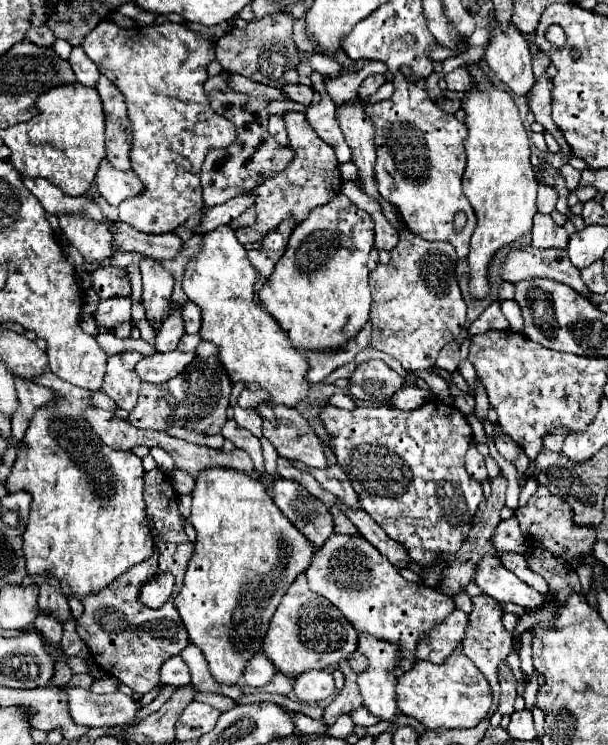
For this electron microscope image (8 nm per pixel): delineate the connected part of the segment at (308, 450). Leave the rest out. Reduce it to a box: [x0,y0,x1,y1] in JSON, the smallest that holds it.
[262,405,328,469]

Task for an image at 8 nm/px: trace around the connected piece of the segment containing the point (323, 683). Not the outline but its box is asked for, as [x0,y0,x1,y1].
[294,671,334,703]

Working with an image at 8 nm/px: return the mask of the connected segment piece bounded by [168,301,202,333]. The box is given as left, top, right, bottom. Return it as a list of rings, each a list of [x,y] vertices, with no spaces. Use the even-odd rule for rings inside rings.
[[[172,303],[168,307],[168,313],[172,311],[180,311],[182,319],[184,319],[184,327],[186,327],[186,333],[198,333],[200,331],[200,323],[202,323],[202,315],[200,315],[200,307],[196,307],[194,303]]]

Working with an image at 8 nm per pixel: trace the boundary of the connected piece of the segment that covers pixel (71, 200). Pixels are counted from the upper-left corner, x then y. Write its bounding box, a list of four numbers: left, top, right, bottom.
[22,177,104,219]

